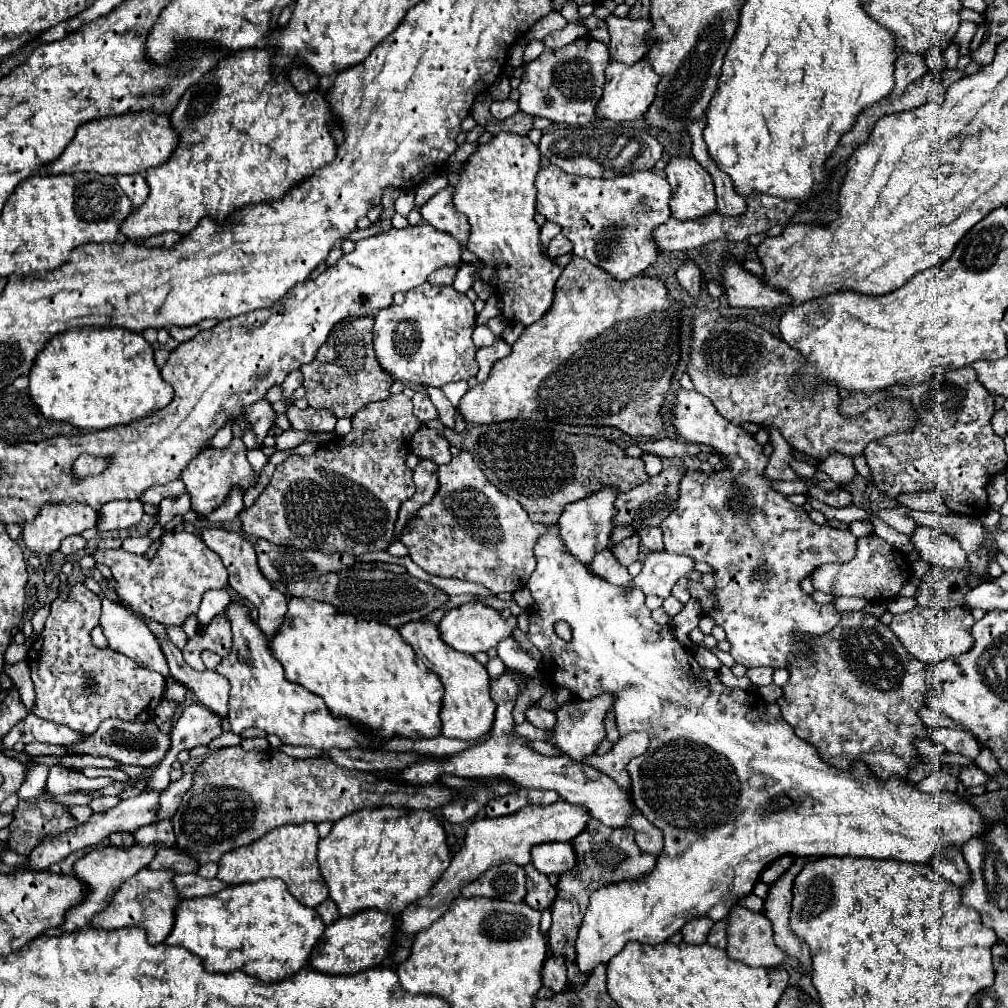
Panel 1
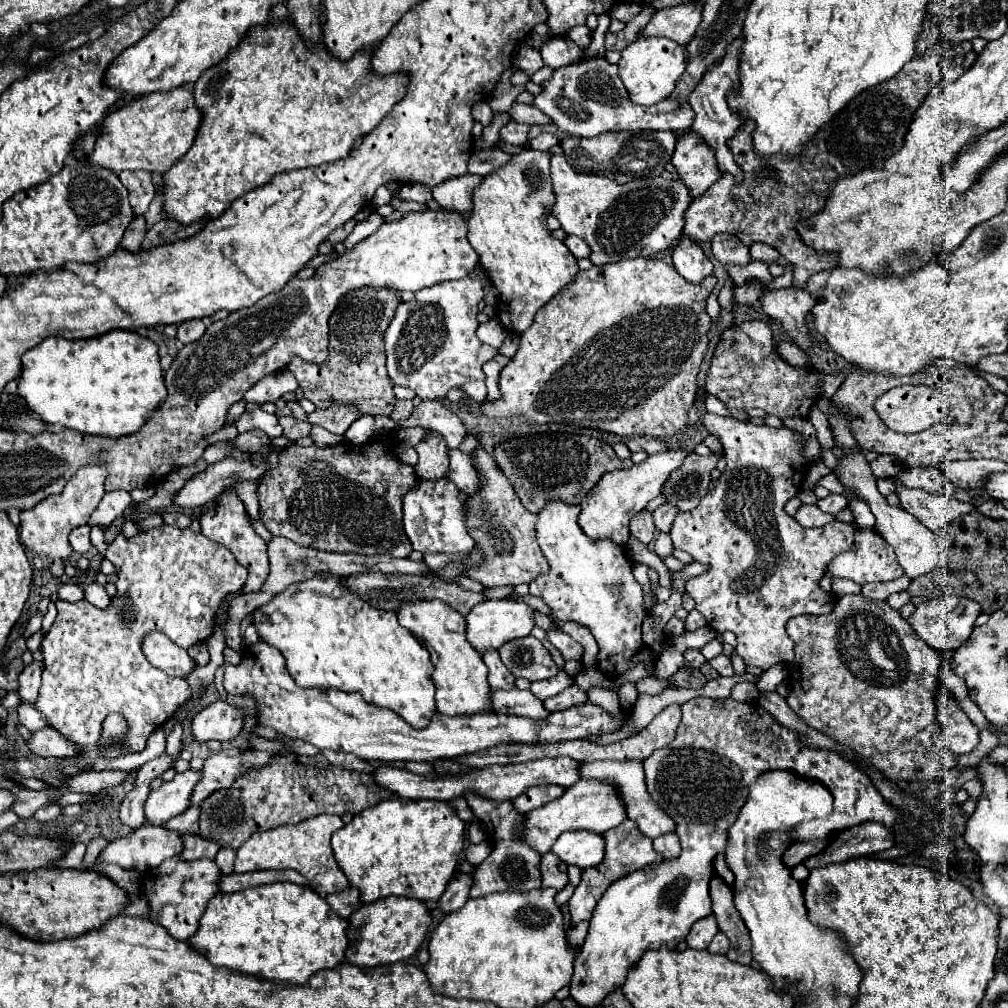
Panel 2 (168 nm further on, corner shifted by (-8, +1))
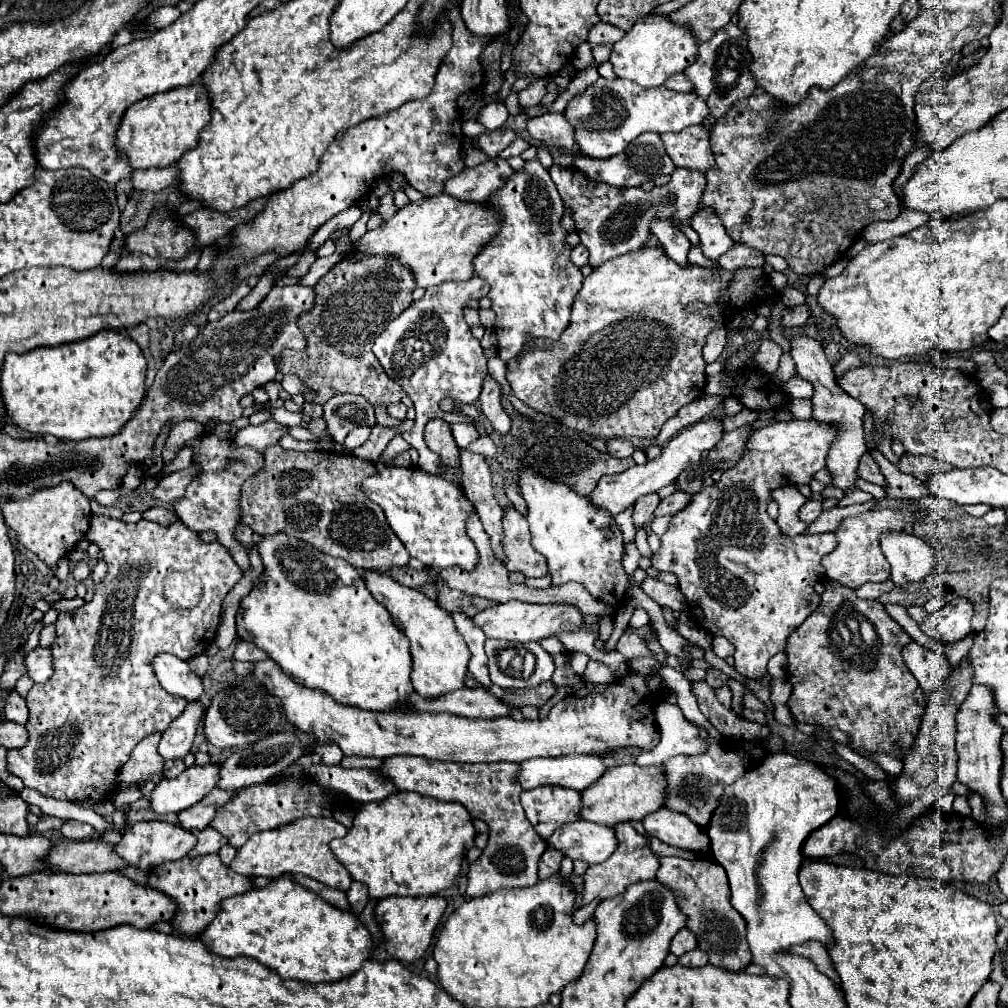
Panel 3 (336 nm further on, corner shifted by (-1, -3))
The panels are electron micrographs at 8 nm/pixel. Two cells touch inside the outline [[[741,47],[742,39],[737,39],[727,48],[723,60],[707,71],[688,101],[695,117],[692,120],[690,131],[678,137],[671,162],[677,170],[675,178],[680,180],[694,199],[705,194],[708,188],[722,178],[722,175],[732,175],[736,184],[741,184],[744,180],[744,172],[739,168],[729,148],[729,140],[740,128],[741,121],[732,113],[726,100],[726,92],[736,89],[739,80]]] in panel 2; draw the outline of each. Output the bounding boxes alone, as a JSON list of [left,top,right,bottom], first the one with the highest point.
[[688,39,744,184],[671,131,722,199]]

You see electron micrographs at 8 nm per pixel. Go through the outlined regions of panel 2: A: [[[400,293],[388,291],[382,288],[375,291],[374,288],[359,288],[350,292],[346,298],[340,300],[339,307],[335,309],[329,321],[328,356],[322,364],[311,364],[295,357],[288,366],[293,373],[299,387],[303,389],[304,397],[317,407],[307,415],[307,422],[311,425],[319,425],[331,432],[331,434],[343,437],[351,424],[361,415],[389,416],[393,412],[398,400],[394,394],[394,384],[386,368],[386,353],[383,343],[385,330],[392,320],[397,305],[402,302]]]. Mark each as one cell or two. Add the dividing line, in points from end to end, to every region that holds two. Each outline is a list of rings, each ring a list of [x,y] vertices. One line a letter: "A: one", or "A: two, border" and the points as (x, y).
A: two, border (317, 409), (342, 404), (344, 406), (352, 406), (362, 414)

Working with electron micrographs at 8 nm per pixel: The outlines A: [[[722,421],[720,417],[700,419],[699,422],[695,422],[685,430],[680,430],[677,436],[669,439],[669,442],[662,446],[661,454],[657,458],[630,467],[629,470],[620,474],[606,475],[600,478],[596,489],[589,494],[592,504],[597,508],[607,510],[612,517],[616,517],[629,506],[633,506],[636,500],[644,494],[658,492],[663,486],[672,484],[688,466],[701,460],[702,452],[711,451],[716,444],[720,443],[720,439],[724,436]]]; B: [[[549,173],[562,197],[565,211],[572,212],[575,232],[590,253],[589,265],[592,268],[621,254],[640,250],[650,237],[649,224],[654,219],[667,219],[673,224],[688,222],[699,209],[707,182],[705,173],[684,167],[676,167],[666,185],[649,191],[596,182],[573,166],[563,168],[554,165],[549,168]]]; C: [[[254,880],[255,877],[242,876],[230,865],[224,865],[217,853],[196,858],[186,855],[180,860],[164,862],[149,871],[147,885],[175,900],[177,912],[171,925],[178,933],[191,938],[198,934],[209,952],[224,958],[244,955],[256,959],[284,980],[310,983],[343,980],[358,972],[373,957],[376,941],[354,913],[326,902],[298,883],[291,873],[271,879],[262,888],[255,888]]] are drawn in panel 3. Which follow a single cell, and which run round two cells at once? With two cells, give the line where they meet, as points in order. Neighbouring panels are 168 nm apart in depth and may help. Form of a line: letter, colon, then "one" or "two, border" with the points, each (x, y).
A: one
B: one
C: two, border (254, 888), (226, 897), (220, 903), (219, 909), (211, 922), (199, 935)

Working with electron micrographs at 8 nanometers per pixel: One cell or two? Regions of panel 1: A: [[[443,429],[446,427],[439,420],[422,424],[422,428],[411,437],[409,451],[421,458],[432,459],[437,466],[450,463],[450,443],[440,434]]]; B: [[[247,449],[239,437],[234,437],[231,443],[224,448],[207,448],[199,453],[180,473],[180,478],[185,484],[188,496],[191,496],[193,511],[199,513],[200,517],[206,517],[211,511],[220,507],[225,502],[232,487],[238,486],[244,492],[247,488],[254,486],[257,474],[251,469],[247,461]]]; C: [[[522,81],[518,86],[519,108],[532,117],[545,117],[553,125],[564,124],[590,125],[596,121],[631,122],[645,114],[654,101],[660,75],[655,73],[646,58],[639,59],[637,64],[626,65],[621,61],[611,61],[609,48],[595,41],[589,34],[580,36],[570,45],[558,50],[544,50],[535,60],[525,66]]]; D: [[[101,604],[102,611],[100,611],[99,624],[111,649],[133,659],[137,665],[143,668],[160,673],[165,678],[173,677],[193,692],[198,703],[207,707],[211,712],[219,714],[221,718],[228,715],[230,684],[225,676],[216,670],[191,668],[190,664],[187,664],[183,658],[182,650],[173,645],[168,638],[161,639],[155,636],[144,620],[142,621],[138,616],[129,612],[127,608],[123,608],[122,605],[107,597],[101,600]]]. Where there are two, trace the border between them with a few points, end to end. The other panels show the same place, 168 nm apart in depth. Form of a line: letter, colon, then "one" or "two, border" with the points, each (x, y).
A: one
B: one
C: two, border (610, 60), (604, 71), (605, 80), (602, 94), (595, 105), (595, 111), (600, 120)
D: two, border (158, 638), (157, 640), (170, 675)

